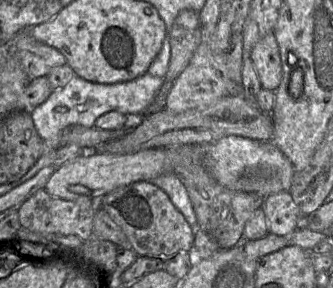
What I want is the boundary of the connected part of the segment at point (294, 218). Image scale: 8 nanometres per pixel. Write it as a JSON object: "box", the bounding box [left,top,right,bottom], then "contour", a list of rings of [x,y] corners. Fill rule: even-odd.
{"box":[261,191,301,236],"contour":[[[289,191],[266,197],[261,209],[265,213],[271,234],[288,236],[301,226],[301,212]]]}

